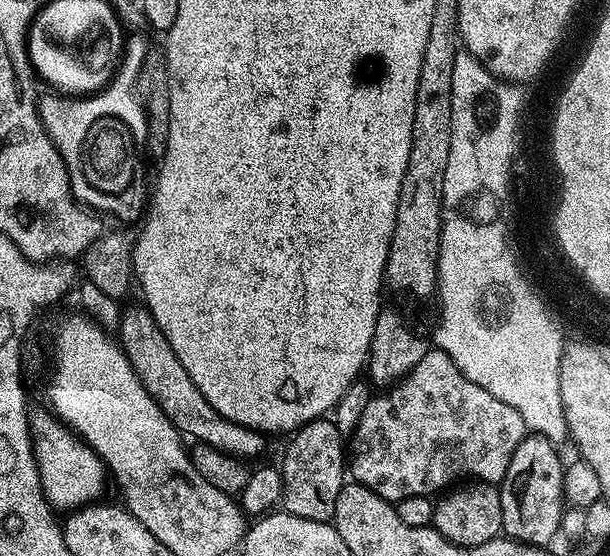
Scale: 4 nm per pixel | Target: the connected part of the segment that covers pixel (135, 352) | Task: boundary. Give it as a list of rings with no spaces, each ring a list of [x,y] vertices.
[[[138,305],[127,308],[117,323],[115,335],[131,369],[135,369],[143,389],[147,389],[149,396],[156,401],[159,409],[182,436],[190,435],[193,441],[206,443],[246,461],[252,460],[252,455],[257,455],[264,449],[266,436],[262,432],[240,427],[230,419],[225,419],[205,400],[203,393],[199,393],[195,381],[187,377],[187,369],[183,369],[179,357],[175,357],[171,341],[167,341],[167,337],[163,337],[163,329],[155,325],[155,317],[151,317],[148,307]]]

